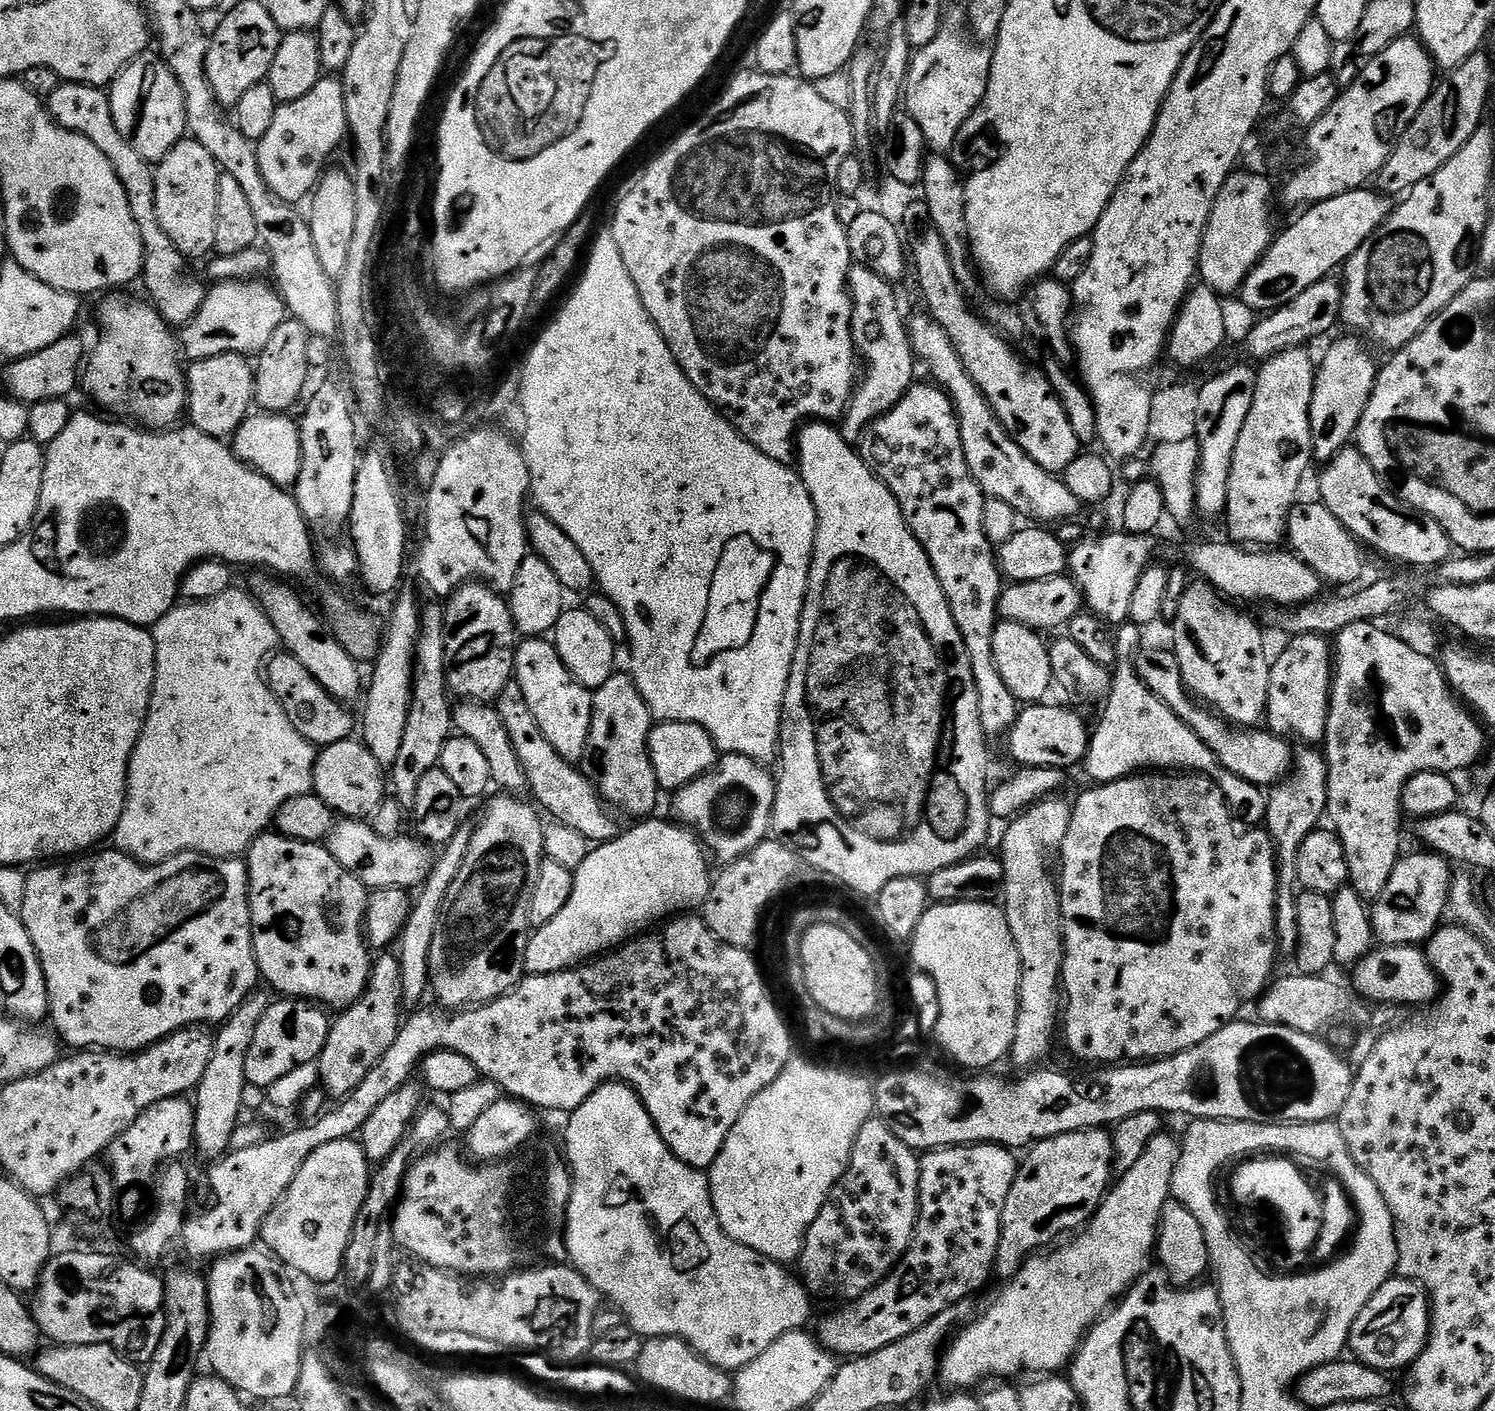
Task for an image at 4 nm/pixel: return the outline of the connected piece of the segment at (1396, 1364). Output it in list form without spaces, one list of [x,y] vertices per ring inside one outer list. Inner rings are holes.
[[[1393,1278],[1387,1280],[1366,1302],[1358,1322],[1350,1330],[1348,1348],[1360,1363],[1377,1368],[1379,1372],[1395,1373],[1395,1368],[1407,1369],[1428,1345],[1428,1333],[1432,1330],[1432,1314],[1428,1293],[1414,1280]]]

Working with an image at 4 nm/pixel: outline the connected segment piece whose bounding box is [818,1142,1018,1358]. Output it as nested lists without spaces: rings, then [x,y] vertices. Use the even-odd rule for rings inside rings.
[[[981,1142],[979,1144],[961,1144],[950,1148],[933,1148],[925,1151],[923,1155],[920,1156],[920,1209],[918,1210],[918,1218],[914,1226],[912,1241],[907,1244],[903,1258],[896,1264],[891,1274],[886,1277],[883,1282],[878,1286],[874,1286],[874,1290],[862,1294],[862,1298],[837,1307],[840,1308],[837,1312],[830,1313],[829,1316],[821,1322],[820,1334],[818,1333],[819,1343],[823,1345],[828,1352],[840,1358],[855,1358],[857,1356],[865,1356],[866,1354],[874,1354],[878,1350],[882,1350],[886,1346],[898,1342],[898,1338],[906,1338],[906,1334],[914,1334],[914,1330],[926,1326],[926,1322],[930,1322],[930,1318],[942,1314],[942,1310],[946,1310],[950,1306],[954,1306],[963,1300],[975,1297],[975,1292],[978,1291],[988,1279],[993,1279],[994,1276],[996,1255],[998,1254],[998,1242],[1002,1234],[1002,1210],[1006,1206],[1006,1198],[1010,1194],[1010,1186],[1014,1186],[1017,1167],[1017,1153],[1011,1148],[1003,1148],[1001,1144],[985,1144]]]

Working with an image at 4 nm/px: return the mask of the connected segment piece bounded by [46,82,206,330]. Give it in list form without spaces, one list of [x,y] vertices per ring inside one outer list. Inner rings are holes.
[[[64,82],[61,83],[58,90],[54,90],[52,96],[47,97],[46,107],[52,113],[52,118],[57,124],[62,125],[66,130],[90,138],[90,142],[94,142],[94,146],[98,146],[98,150],[102,150],[102,154],[106,154],[106,158],[110,158],[110,166],[114,166],[114,170],[126,190],[126,199],[130,202],[130,214],[134,214],[134,222],[138,222],[138,234],[142,234],[142,250],[144,251],[142,281],[144,280],[144,288],[148,291],[149,297],[147,296],[147,299],[160,313],[164,322],[171,324],[173,329],[179,330],[184,325],[192,323],[193,318],[198,314],[198,310],[202,310],[202,302],[206,295],[206,284],[203,284],[198,277],[191,276],[188,273],[189,261],[180,253],[178,246],[174,246],[174,242],[170,242],[166,230],[162,230],[162,222],[158,222],[156,174],[153,165],[144,160],[142,154],[138,154],[138,150],[134,150],[134,146],[130,146],[130,142],[126,142],[126,138],[122,138],[122,134],[118,134],[118,126],[114,126],[114,114],[112,113],[112,102],[109,93],[104,88],[95,88],[93,84]]]

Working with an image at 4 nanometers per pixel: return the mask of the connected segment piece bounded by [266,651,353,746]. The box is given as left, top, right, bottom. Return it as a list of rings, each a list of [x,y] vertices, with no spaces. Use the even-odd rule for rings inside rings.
[[[281,651],[267,661],[266,679],[270,690],[286,710],[286,718],[294,722],[294,730],[298,730],[298,734],[302,734],[302,738],[306,738],[311,744],[333,744],[353,735],[352,716],[344,709],[347,707],[335,700],[329,692],[322,690],[314,674],[310,674],[310,670],[306,670],[306,666],[302,666],[302,662],[298,662],[298,658],[294,658],[289,652]]]

